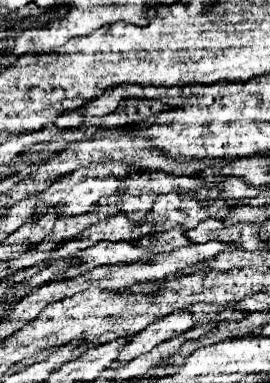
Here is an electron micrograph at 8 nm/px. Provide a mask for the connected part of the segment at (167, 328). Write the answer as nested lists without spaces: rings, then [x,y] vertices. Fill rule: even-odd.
[[[177,311],[177,313],[171,313],[169,317],[161,317],[153,321],[153,325],[147,325],[147,329],[143,329],[137,335],[137,339],[141,341],[139,351],[141,353],[151,351],[155,345],[185,333],[189,327],[193,327],[193,317],[187,311]]]

